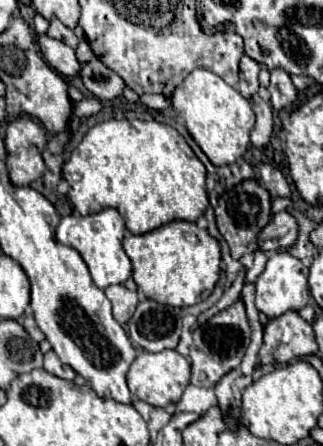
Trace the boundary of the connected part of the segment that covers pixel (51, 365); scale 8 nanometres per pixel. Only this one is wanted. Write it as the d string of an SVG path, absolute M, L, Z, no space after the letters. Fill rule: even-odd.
M52 350L48 354L44 354L44 370L58 378L64 378L64 380L74 380L74 376L76 376L74 370L70 370L70 366L62 364Z

